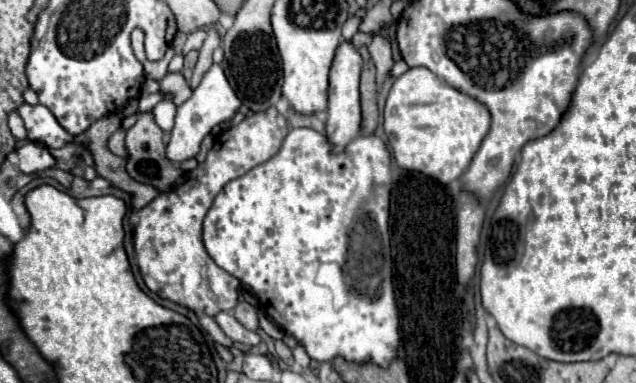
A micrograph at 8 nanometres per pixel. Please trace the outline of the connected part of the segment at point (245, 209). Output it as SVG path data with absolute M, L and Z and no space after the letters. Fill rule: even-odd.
M310 128L290 130L290 134L286 136L280 152L274 158L270 158L266 164L260 164L260 166L252 168L248 174L228 182L220 190L220 194L216 196L210 212L204 218L204 246L206 246L206 252L210 254L210 258L222 270L236 276L244 286L248 286L254 292L260 310L268 318L272 318L286 334L298 338L298 342L304 346L304 350L308 352L308 356L312 360L328 362L328 360L334 360L336 356L342 356L342 358L352 360L352 362L372 360L378 366L388 366L388 362L396 356L396 348L398 348L398 314L396 314L396 302L394 302L392 258L390 258L390 236L388 236L390 186L392 186L390 152L378 136L374 136L374 134L358 136L344 148L342 154L332 154L326 136L322 136L322 134L318 134ZM324 262L336 262L334 270L330 266L324 266ZM380 278L384 278L384 284L380 284L378 294L376 294L376 282L380 282ZM364 294L376 294L376 296L368 298Z

